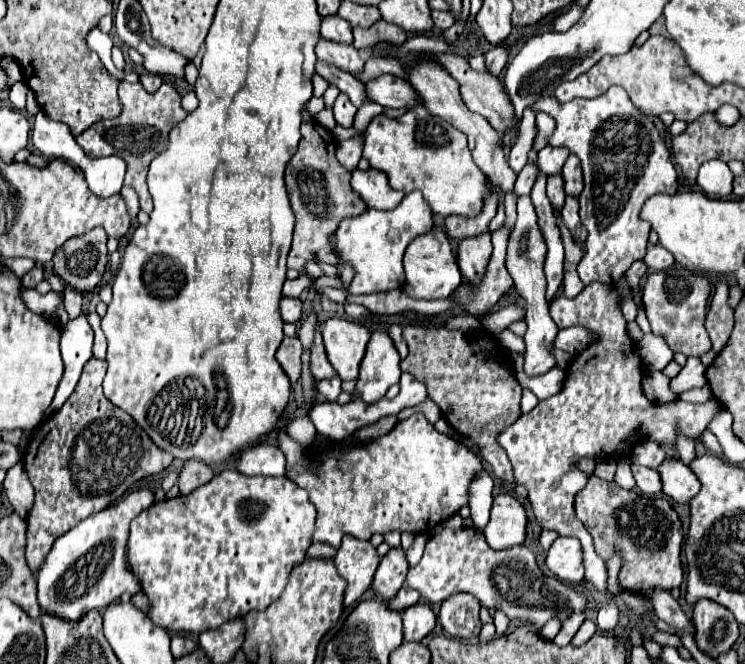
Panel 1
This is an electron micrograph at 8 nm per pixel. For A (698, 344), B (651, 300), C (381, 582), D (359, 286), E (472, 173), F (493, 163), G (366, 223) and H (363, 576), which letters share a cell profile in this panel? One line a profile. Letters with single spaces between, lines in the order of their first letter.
A B
C
D G
E
F
H

